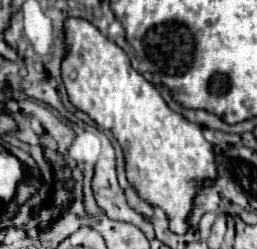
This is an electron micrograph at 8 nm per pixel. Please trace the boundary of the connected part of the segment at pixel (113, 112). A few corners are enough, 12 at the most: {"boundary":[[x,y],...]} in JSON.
{"boundary":[[67,17],[69,101],[113,131],[129,183],[185,233],[217,173],[201,125]]}

